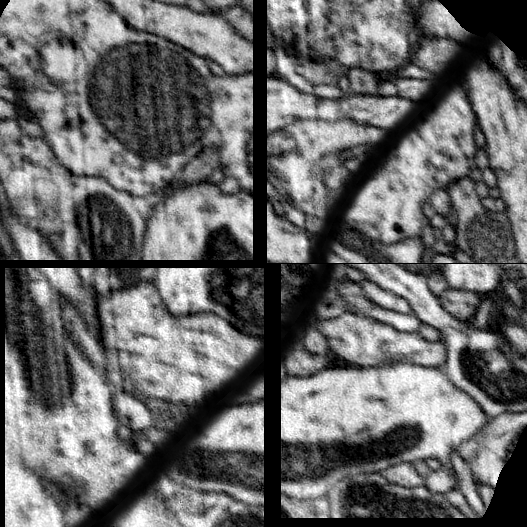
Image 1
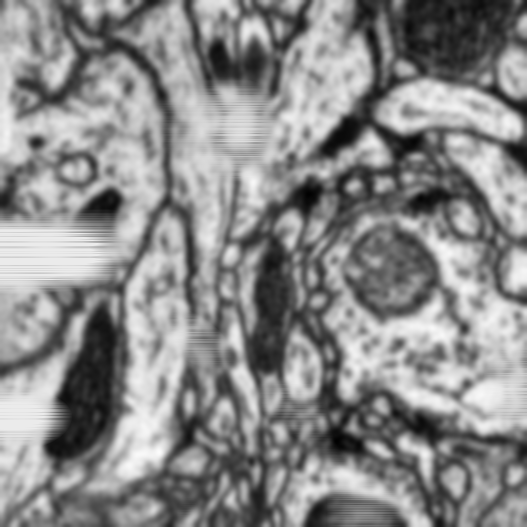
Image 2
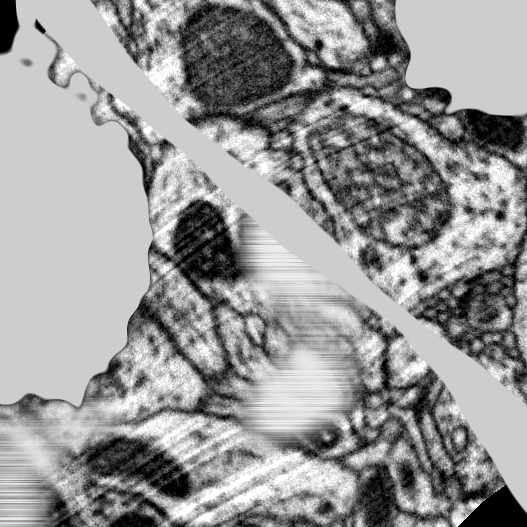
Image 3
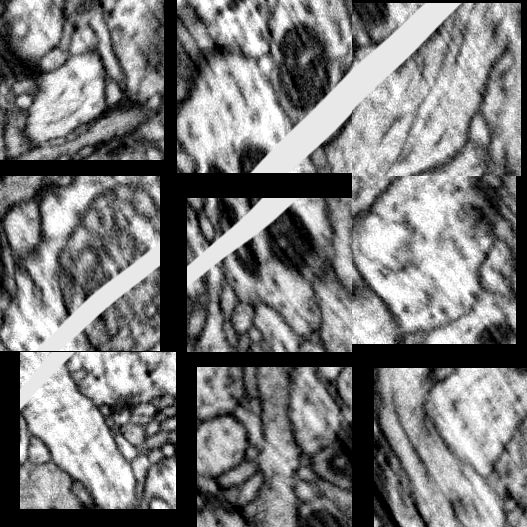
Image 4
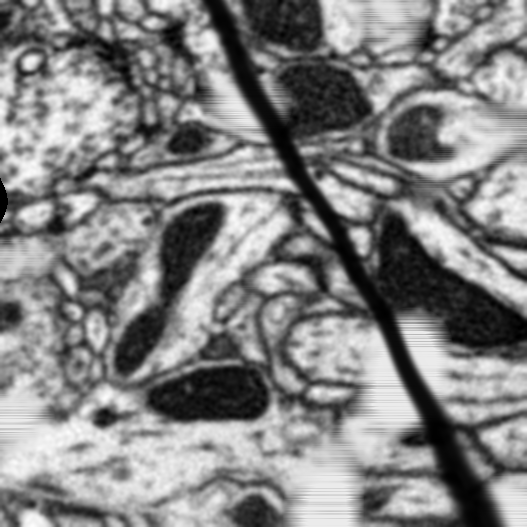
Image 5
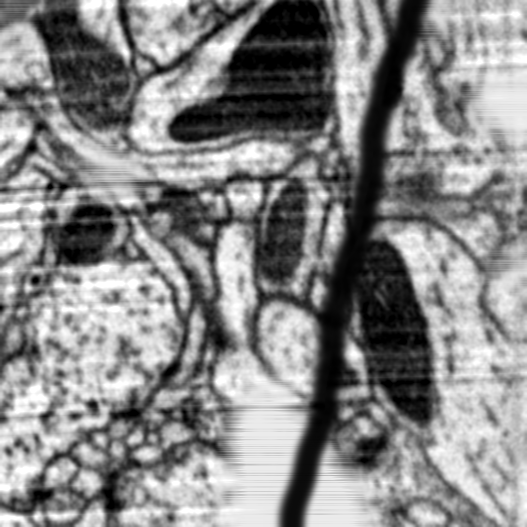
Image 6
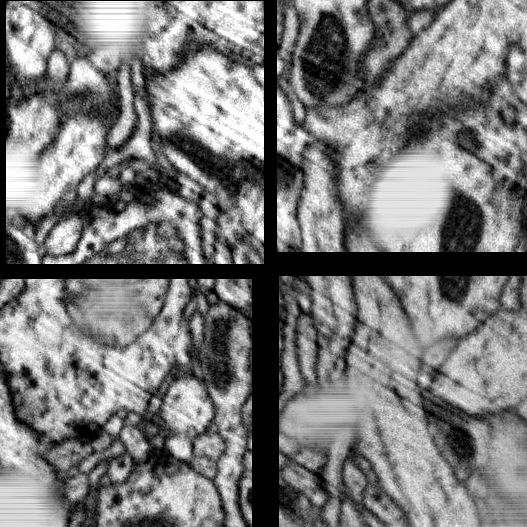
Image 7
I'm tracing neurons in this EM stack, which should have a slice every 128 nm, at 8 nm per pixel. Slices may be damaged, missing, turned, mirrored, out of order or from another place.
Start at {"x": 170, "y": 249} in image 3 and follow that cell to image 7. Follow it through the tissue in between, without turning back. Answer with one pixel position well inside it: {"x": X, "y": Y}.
{"x": 215, "y": 125}

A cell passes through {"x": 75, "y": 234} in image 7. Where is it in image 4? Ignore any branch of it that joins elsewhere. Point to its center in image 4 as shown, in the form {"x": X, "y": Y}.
{"x": 21, "y": 226}

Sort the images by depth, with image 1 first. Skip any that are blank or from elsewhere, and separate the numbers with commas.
1, 3, 4, 7, 2, 6, 5

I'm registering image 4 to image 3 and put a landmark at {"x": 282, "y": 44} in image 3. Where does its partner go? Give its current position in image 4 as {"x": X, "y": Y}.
{"x": 125, "y": 58}

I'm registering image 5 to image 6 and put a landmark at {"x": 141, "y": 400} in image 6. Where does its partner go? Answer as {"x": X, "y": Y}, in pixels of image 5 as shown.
{"x": 185, "y": 86}

